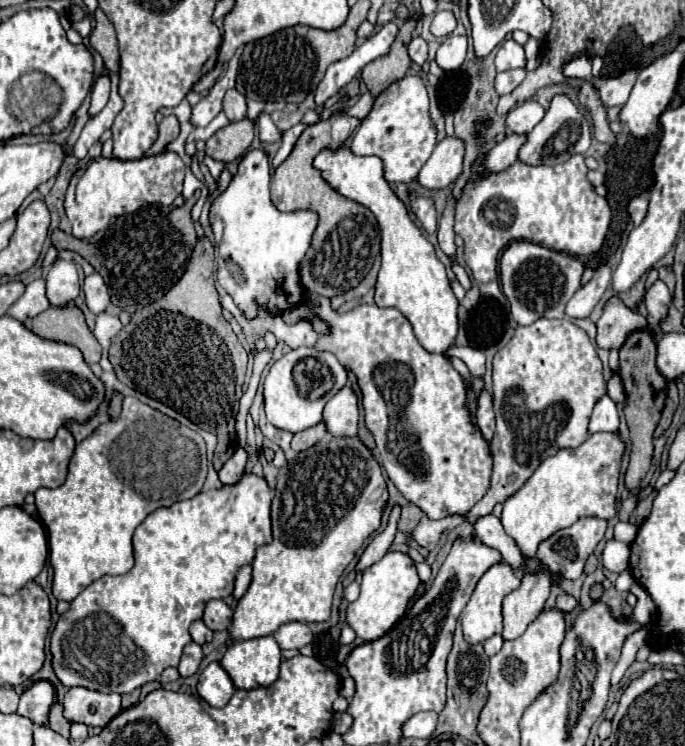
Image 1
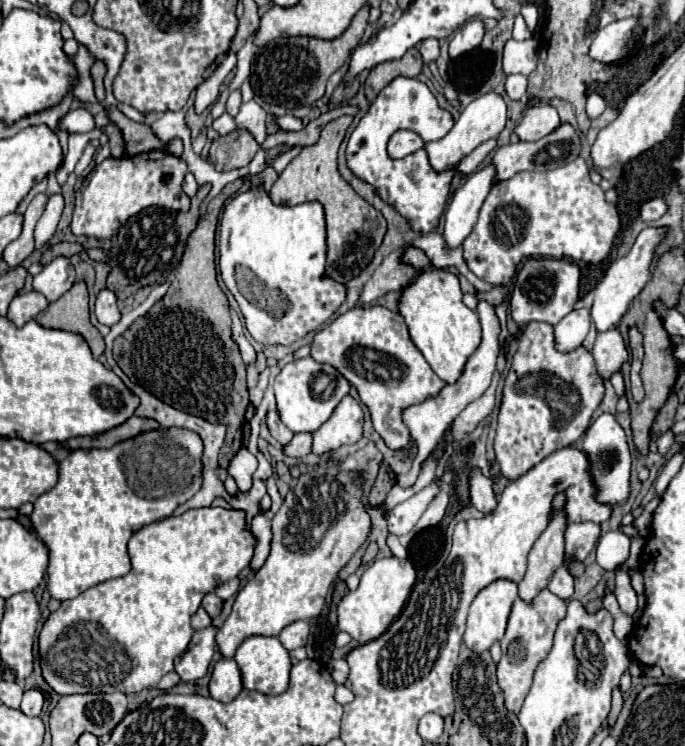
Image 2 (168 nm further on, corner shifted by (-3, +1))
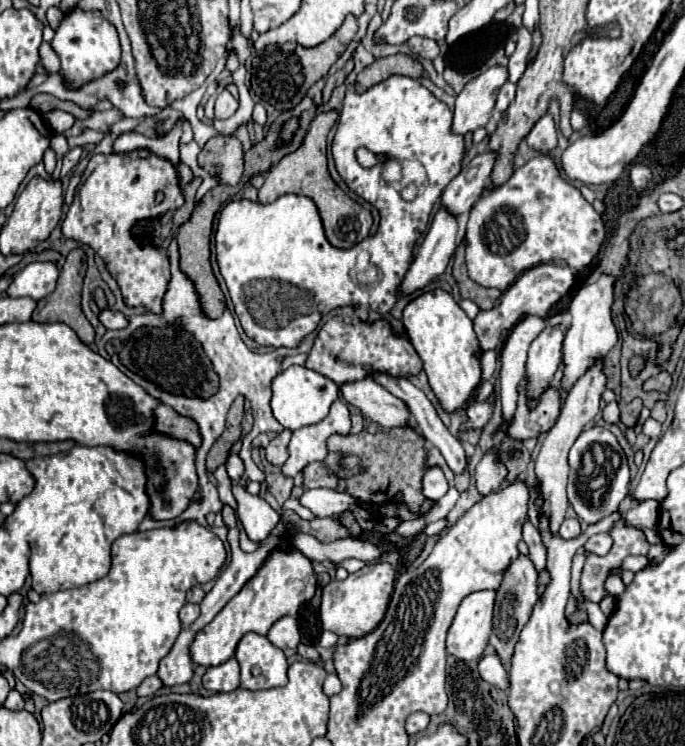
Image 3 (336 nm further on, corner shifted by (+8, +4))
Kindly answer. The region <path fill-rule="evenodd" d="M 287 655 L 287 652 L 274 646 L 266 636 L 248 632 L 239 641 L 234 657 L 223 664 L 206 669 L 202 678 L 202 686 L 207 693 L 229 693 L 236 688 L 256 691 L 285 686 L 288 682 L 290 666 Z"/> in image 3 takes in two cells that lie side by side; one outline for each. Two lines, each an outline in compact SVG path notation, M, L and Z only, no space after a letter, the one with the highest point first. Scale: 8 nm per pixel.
M255 632L245 634L234 653L240 666L239 688L256 691L285 686L290 666L287 655L266 636Z
M235 657L225 663L207 668L202 686L207 693L229 693L240 686L240 666Z

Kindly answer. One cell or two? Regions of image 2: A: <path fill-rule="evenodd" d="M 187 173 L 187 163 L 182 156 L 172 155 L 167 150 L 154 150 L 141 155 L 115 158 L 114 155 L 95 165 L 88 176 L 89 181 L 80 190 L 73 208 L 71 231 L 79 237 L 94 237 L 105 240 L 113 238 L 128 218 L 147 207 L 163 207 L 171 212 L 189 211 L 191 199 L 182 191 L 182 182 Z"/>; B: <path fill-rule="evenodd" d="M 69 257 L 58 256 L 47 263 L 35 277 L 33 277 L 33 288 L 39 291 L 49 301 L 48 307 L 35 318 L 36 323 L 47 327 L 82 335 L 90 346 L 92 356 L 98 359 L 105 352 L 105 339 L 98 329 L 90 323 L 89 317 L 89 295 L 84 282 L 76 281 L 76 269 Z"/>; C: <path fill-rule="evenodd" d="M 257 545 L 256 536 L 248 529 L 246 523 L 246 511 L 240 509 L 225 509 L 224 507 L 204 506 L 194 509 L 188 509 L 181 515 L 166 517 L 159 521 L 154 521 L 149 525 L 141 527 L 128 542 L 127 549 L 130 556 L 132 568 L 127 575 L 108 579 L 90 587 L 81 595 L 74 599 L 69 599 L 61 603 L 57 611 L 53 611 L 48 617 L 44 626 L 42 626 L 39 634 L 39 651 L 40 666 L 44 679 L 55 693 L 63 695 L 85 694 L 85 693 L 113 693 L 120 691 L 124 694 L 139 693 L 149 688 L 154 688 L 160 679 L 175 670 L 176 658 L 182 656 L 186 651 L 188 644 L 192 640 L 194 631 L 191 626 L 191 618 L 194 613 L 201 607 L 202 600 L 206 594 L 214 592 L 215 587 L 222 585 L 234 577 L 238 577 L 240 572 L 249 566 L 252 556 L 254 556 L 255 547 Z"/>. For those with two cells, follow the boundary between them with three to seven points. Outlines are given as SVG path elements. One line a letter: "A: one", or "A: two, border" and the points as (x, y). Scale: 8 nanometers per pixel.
A: one
B: two, border (76, 282), (57, 299), (49, 302)
C: one

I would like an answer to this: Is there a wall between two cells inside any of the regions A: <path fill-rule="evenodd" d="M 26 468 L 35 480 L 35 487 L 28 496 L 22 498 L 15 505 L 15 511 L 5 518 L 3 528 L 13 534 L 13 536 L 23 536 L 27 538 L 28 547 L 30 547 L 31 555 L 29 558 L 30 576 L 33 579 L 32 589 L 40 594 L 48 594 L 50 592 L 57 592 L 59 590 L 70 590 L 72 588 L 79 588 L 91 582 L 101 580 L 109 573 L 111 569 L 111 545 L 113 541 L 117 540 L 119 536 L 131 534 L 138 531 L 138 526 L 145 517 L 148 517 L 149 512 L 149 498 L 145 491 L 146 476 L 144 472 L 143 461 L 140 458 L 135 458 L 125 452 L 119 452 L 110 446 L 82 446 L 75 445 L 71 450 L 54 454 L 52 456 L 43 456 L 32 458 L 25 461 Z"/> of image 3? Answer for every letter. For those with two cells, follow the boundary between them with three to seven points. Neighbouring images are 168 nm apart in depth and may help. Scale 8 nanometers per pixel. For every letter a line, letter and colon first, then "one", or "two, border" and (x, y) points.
A: one

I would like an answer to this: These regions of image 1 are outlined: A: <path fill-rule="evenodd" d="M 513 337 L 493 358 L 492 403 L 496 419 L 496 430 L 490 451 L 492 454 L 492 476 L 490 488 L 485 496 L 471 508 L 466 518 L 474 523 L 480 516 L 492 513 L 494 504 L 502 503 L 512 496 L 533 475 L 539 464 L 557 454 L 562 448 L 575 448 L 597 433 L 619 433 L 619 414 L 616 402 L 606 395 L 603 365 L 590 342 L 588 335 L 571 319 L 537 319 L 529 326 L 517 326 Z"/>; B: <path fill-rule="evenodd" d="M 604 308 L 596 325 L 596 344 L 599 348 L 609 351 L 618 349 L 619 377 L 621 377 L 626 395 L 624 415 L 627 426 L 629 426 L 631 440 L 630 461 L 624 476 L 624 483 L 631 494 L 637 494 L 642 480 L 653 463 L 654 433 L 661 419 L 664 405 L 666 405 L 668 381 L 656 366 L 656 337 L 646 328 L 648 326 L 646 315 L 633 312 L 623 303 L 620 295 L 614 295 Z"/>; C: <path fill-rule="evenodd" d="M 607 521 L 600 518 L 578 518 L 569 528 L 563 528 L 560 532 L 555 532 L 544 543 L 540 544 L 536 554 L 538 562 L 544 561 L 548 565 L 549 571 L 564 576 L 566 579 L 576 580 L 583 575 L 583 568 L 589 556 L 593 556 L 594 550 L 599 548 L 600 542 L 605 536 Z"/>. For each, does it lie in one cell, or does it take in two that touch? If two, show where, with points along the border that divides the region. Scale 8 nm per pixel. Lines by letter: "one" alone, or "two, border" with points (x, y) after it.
A: two, border (606, 395), (603, 395), (594, 404), (587, 424), (588, 434)
B: two, border (645, 327), (635, 328), (631, 331), (618, 349)
C: one

